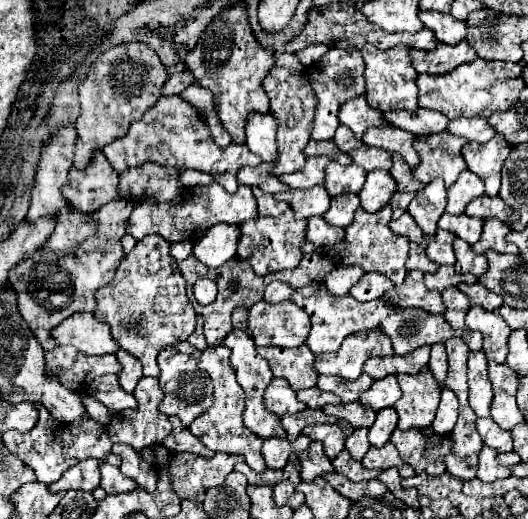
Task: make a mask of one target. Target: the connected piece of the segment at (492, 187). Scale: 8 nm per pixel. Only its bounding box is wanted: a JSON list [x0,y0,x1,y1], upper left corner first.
[462,133,510,197]

